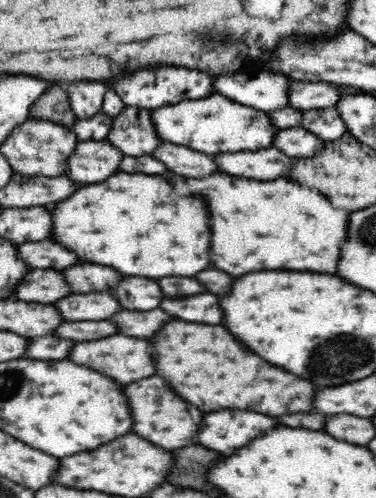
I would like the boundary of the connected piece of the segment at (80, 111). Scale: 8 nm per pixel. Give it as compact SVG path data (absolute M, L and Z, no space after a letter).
M74 81L74 83L66 85L66 91L70 97L70 107L72 107L74 115L78 117L78 121L92 119L94 115L102 113L104 97L108 91L108 87L104 83Z

